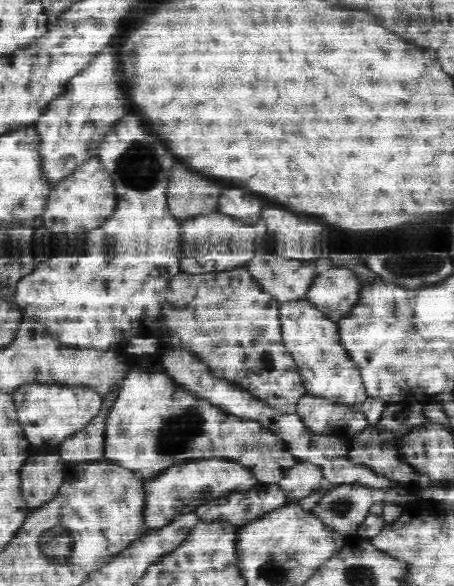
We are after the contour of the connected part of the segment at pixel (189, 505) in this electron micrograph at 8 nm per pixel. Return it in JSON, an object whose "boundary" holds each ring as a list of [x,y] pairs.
{"boundary":[[[196,458],[167,467],[163,473],[145,484],[147,528],[164,526],[178,514],[193,512],[196,506],[204,504],[206,500],[214,500],[233,491],[246,491],[256,482],[258,480],[249,468],[240,466],[237,462],[228,462],[224,458]]]}

